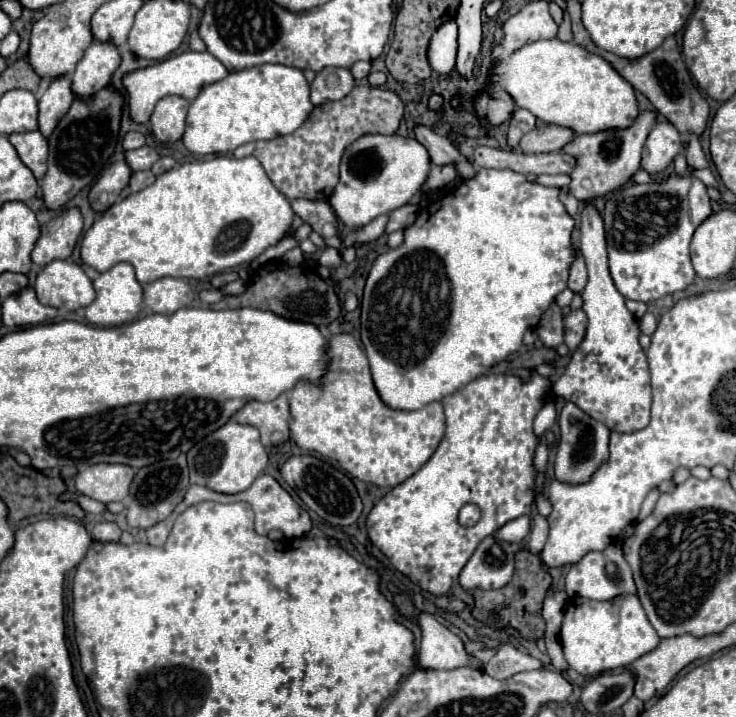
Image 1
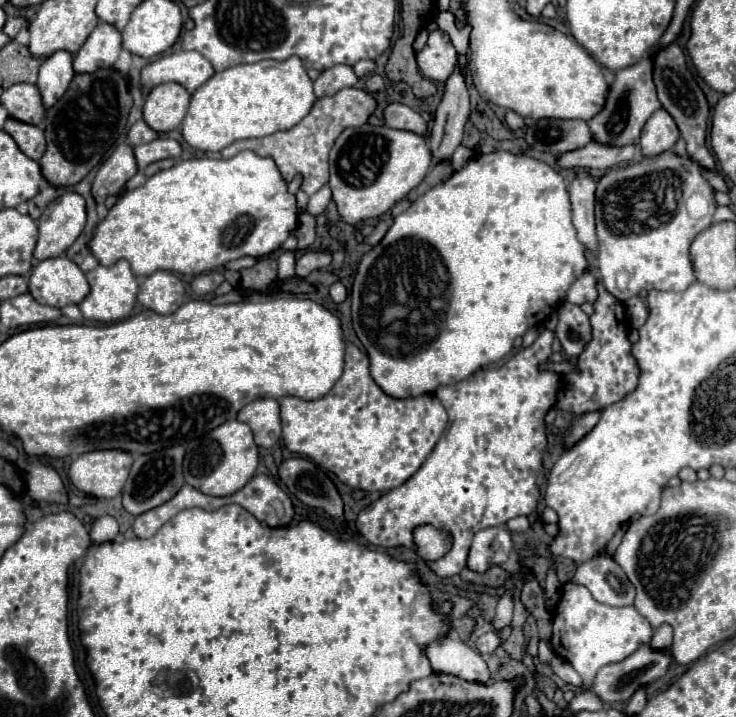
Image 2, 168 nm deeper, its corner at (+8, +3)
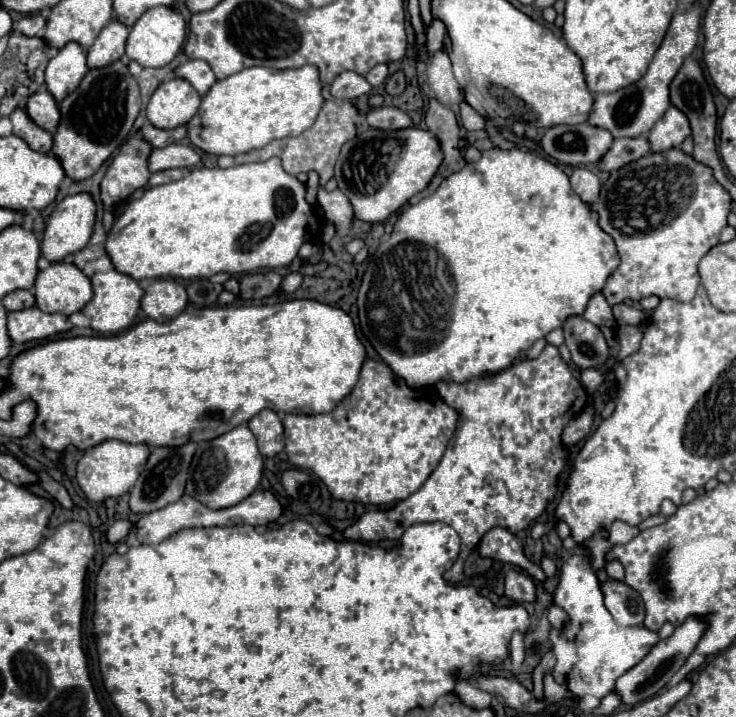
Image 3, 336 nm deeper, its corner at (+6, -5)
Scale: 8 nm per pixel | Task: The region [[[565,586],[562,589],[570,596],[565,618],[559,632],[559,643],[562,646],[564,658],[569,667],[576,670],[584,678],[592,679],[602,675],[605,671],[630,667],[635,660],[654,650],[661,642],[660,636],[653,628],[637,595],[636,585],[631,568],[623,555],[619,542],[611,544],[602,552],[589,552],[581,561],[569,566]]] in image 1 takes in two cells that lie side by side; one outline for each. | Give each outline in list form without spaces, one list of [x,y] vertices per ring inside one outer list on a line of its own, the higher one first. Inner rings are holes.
[[[619,542],[611,544],[602,552],[589,552],[581,561],[569,566],[565,586],[562,589],[572,597],[582,596],[595,601],[611,601],[617,597],[637,595],[636,585],[631,568],[623,555],[622,545]]]
[[[576,595],[566,605],[559,643],[569,667],[587,680],[605,671],[630,667],[635,660],[654,650],[661,642],[636,595],[605,602]]]

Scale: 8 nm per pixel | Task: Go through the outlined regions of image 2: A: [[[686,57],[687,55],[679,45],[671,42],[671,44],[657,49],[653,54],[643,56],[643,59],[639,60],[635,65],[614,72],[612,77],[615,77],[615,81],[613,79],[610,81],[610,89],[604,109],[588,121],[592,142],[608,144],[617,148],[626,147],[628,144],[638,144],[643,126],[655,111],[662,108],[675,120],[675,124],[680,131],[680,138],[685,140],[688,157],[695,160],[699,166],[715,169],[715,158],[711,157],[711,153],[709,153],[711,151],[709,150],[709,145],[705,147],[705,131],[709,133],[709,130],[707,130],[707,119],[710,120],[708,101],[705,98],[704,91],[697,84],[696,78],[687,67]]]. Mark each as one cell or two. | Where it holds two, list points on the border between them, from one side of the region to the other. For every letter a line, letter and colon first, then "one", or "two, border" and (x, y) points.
A: two, border (649, 55), (652, 62), (651, 78), (661, 107)

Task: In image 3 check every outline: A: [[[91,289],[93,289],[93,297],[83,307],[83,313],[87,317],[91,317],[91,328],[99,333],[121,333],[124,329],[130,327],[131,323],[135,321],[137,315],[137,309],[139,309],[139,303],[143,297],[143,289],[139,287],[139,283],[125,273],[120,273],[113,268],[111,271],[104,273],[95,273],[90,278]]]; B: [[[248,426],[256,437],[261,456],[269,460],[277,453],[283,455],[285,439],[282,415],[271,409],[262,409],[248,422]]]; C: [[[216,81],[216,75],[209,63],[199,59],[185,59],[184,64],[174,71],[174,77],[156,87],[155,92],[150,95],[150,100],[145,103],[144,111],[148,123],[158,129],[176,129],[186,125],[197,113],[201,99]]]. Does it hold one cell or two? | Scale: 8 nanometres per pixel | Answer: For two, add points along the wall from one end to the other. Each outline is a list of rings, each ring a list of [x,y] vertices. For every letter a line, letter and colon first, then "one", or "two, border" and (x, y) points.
A: one
B: one
C: two, border (174, 76), (184, 78), (201, 98)

